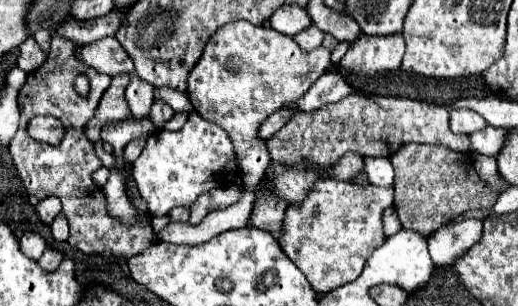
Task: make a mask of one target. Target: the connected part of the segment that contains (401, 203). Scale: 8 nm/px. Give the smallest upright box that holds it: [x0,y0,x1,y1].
[390,144,500,236]

